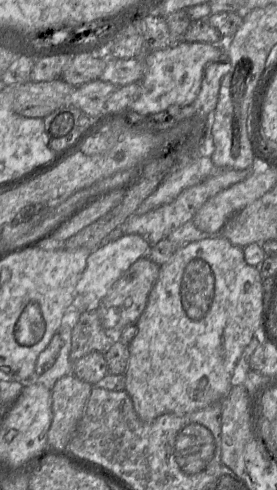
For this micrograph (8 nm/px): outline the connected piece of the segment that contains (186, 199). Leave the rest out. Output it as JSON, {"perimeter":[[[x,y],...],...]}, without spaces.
{"perimeter":[[[255,161],[251,169],[245,170],[221,170],[218,175],[210,177],[200,184],[185,189],[170,204],[161,206],[144,215],[132,215],[121,226],[124,235],[138,234],[145,238],[151,246],[155,246],[159,241],[166,239],[174,230],[183,224],[191,221],[198,210],[213,196],[229,187],[245,180],[252,171],[258,168]]]}

